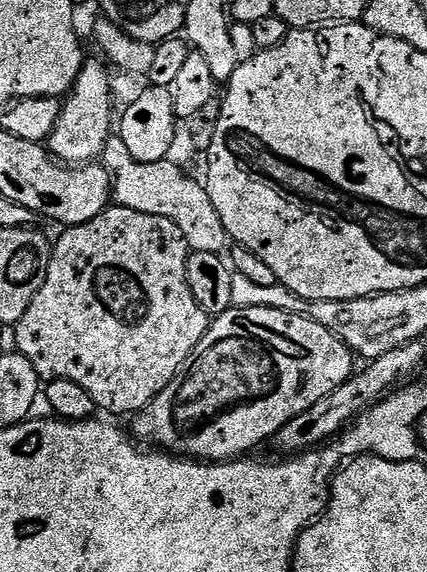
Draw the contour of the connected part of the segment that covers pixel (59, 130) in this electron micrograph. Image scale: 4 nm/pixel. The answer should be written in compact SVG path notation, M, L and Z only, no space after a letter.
M88 58L77 81L62 100L63 112L49 140L49 151L56 160L67 165L86 165L98 160L106 141L113 135L113 106L110 97L112 72L106 71L97 60Z

